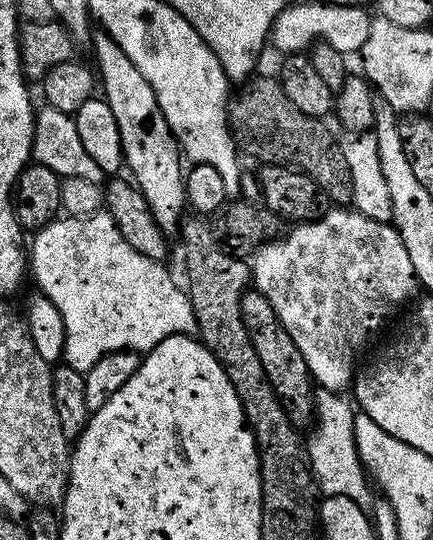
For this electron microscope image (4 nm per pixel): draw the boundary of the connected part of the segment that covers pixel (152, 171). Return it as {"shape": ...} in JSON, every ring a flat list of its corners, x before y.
{"shape":[[100,29,92,32,91,48,97,58,96,70,105,79,113,79,103,92,107,105,111,105,111,114,115,117,115,125,119,125,119,141,123,145,123,163,131,176,132,182,143,193,159,229,166,237,178,234,187,211,185,184,183,182,183,152,177,145,177,138,167,125,163,113,159,109,159,101,155,101,155,89,147,85,147,77,131,65,131,57,111,41,106,31]]}

